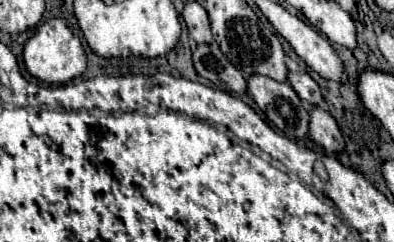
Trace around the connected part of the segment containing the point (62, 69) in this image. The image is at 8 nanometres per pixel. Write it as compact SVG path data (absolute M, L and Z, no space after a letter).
M49 19L37 27L35 35L23 47L23 65L27 73L45 83L67 83L79 77L87 67L87 57L79 37L71 33L65 19Z

